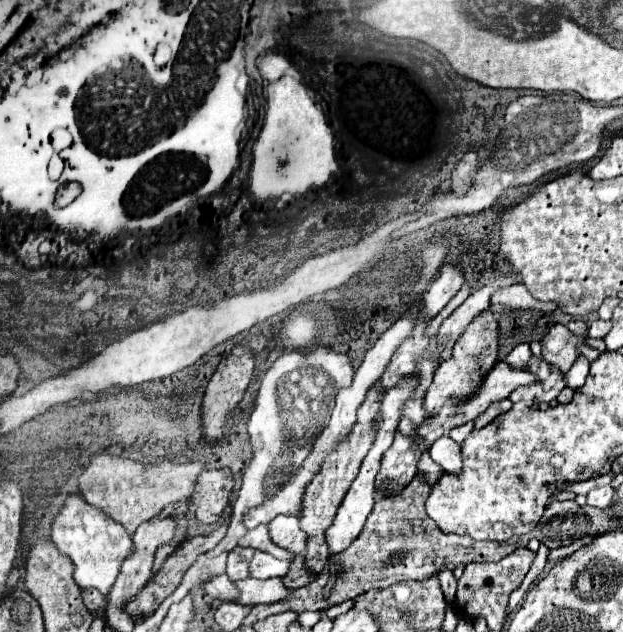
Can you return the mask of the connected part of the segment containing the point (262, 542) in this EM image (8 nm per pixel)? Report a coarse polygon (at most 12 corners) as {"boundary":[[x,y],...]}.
{"boundary":[[267,526],[249,530],[239,546],[263,550],[275,558],[293,560],[289,552],[271,544]]}

